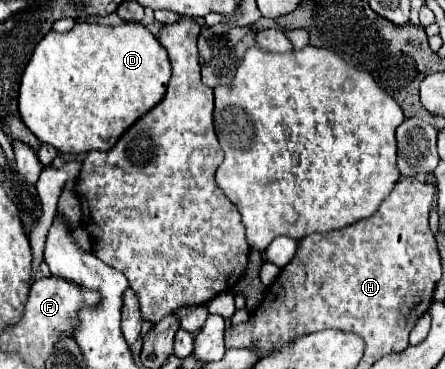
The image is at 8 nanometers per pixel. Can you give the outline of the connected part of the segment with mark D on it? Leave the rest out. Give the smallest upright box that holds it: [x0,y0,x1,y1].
[19,22,171,154]

